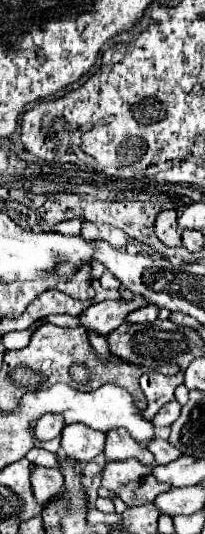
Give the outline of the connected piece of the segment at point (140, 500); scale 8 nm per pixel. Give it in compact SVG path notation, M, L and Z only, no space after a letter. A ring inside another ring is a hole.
M137 459L107 463L101 485L121 497L127 507L153 503L157 495L171 489L171 485L159 483L153 477L151 467L139 463Z

